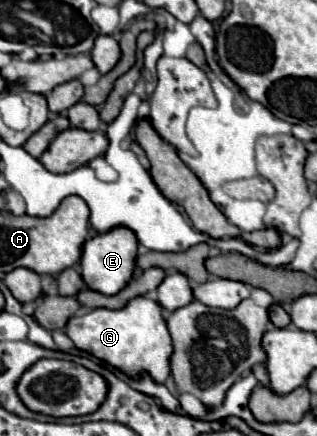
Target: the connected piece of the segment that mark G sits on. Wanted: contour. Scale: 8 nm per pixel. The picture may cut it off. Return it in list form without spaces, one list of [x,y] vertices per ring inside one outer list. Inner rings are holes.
[[[139,296],[129,300],[127,306],[121,310],[97,308],[83,316],[73,316],[65,326],[65,332],[73,340],[75,348],[93,354],[95,358],[111,364],[127,376],[139,376],[141,372],[149,372],[149,376],[153,376],[157,384],[163,384],[171,374],[169,356],[173,346],[161,312],[163,310],[155,300]]]

